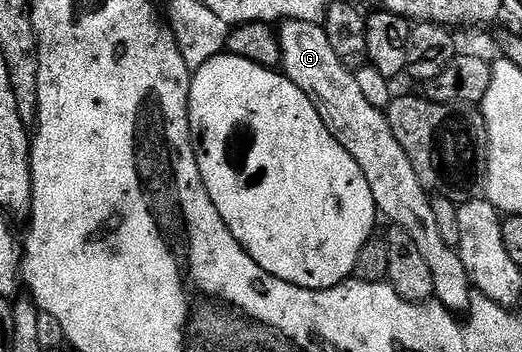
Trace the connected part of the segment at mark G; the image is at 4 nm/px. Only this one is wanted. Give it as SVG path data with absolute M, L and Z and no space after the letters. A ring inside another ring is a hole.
M283 21L277 30L280 51L282 52L281 72L292 83L296 83L305 93L309 93L314 104L318 106L318 113L324 119L328 131L360 163L360 171L364 171L364 179L368 179L368 187L372 187L372 199L376 203L379 214L387 217L389 223L395 229L408 231L412 243L420 247L420 256L424 263L428 263L428 271L432 271L432 283L434 284L434 297L437 304L449 309L455 315L462 315L470 308L472 286L470 276L464 267L461 255L457 249L448 247L444 238L440 235L436 214L432 211L432 197L426 192L426 188L420 183L416 170L412 168L412 159L404 155L404 147L396 143L396 135L392 135L392 127L388 123L383 110L372 107L368 98L360 92L354 73L336 59L336 51L332 51L332 43L328 43L328 35L322 25L316 23L304 23L303 21Z

